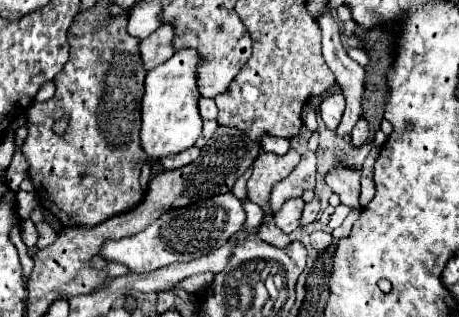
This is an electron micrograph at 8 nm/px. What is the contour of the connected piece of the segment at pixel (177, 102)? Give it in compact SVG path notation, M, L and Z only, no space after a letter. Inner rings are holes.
M195 48L177 50L165 64L149 70L145 78L145 94L141 100L141 144L149 158L163 158L191 148L201 136L203 118L199 116L197 70L203 56Z

